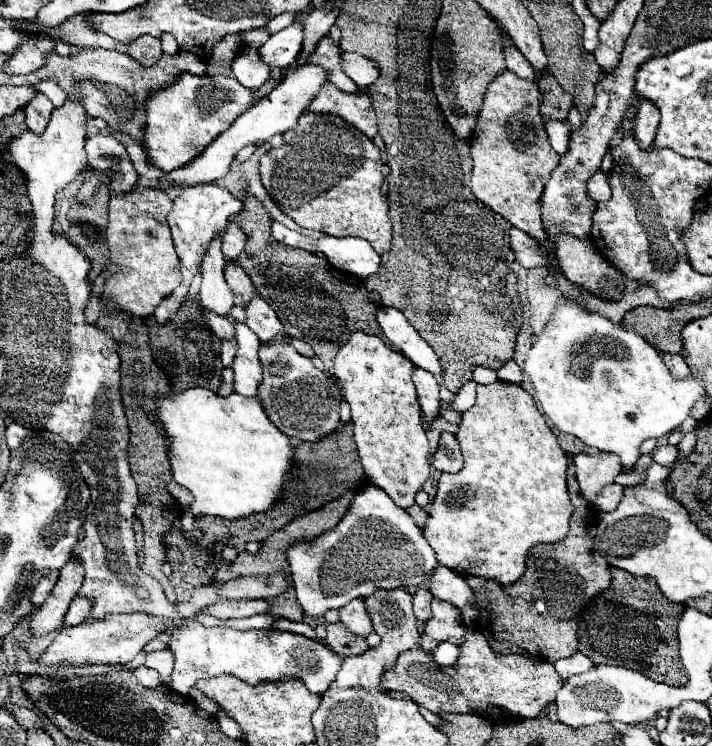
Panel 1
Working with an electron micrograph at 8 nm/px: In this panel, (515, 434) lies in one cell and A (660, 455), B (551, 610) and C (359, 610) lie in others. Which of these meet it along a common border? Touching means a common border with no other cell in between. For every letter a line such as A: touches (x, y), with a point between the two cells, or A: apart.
A: apart
B: touches (541, 542)
C: apart

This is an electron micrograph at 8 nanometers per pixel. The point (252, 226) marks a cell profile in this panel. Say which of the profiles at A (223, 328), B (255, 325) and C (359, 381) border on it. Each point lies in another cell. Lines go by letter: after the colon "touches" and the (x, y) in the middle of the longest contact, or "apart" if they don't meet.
A: apart
B: touches (273, 311)
C: touches (347, 340)

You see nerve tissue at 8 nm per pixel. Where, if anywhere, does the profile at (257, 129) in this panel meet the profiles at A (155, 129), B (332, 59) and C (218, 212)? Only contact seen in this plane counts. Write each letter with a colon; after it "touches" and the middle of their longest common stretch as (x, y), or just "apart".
A: touches (220, 133)
B: touches (321, 67)
C: touches (195, 184)

